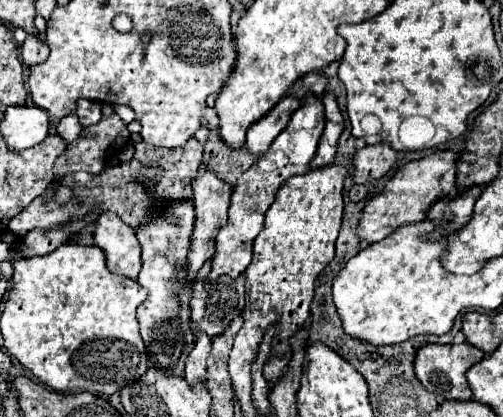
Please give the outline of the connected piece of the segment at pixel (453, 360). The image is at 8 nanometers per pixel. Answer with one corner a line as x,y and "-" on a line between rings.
464,342
464,344
450,344
450,346
440,346
440,344
426,344
418,350
414,370
422,386
446,400
470,400
472,390
466,382
466,370
480,362
484,358
484,352
478,350
476,346

